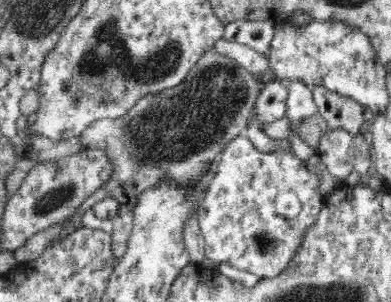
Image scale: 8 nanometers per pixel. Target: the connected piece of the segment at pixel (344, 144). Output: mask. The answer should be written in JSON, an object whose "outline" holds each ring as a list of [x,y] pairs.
{"outline":[[[327,129],[318,141],[316,153],[331,175],[344,180],[354,167],[354,137],[342,129]]]}

